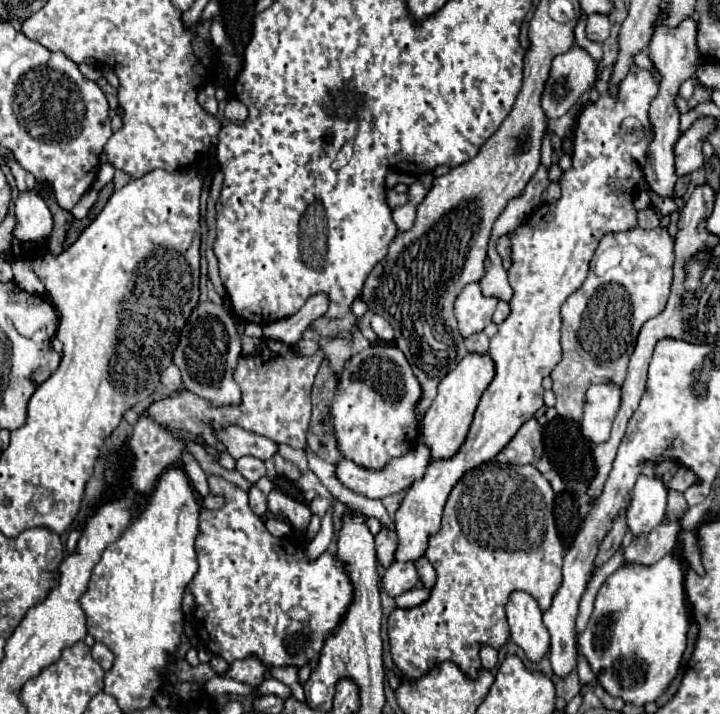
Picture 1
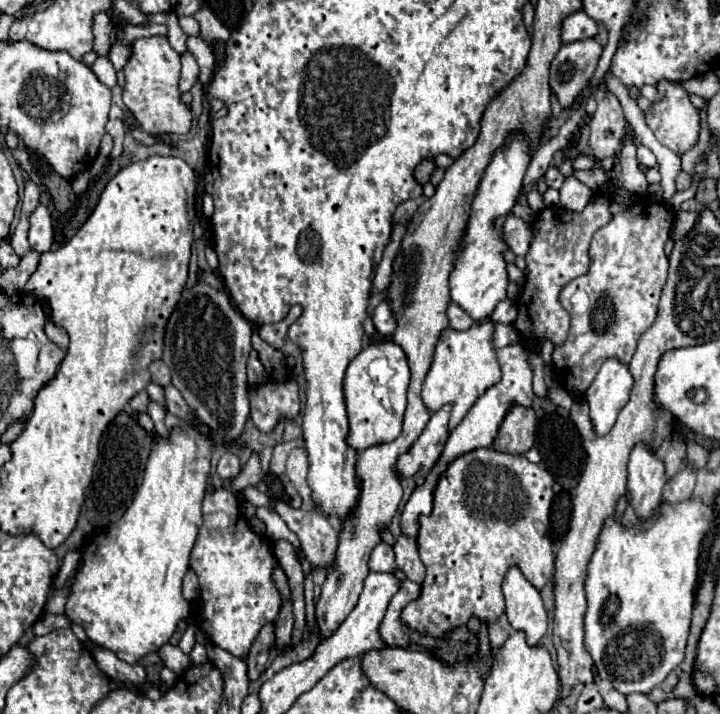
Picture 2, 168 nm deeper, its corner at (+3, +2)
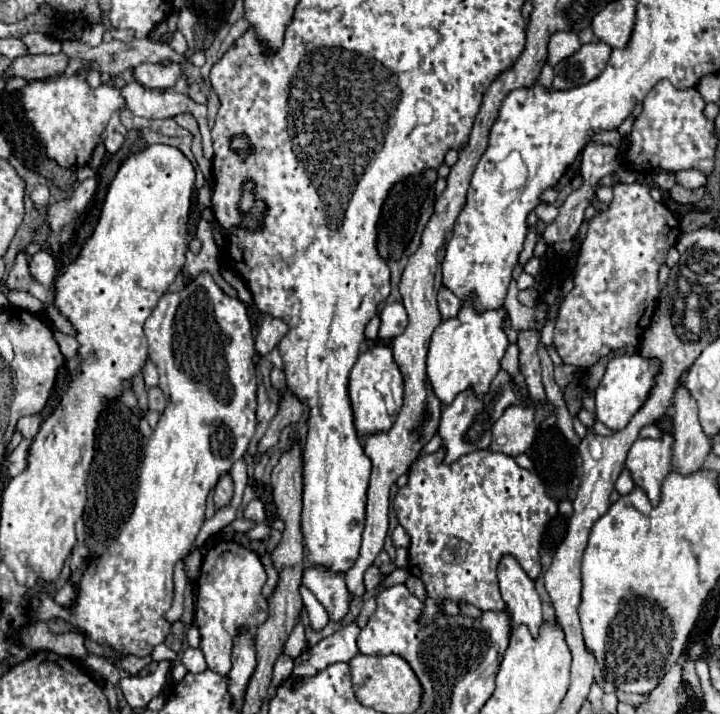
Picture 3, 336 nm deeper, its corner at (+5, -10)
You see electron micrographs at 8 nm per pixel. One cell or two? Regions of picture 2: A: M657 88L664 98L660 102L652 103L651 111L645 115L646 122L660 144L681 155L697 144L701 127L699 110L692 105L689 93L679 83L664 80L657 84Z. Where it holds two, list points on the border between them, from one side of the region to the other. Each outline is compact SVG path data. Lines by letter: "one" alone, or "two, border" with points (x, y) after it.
A: one

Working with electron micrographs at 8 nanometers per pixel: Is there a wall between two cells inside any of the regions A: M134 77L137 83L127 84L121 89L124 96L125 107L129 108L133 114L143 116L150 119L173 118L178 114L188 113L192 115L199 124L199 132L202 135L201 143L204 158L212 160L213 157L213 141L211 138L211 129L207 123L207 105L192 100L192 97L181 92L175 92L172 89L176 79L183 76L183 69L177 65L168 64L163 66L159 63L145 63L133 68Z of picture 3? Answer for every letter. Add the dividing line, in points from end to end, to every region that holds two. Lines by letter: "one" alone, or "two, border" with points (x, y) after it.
A: two, border (137, 83), (142, 84), (148, 89), (171, 89)

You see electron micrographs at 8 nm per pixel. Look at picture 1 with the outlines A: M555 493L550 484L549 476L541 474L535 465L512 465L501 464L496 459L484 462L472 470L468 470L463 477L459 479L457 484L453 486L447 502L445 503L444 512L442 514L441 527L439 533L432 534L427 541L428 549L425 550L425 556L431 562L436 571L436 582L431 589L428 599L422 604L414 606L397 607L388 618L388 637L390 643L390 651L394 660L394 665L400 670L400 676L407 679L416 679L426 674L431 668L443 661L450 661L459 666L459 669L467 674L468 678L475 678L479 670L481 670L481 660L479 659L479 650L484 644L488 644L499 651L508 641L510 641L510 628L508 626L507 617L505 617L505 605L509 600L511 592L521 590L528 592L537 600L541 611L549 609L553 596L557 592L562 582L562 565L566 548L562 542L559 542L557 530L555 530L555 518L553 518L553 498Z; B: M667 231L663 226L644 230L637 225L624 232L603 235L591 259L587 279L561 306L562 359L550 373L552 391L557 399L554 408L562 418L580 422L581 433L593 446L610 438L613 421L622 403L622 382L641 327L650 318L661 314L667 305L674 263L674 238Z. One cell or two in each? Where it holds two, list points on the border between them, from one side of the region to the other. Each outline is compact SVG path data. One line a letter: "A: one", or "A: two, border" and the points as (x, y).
A: one
B: two, border (621, 385), (610, 380), (592, 384), (585, 392), (581, 421)

